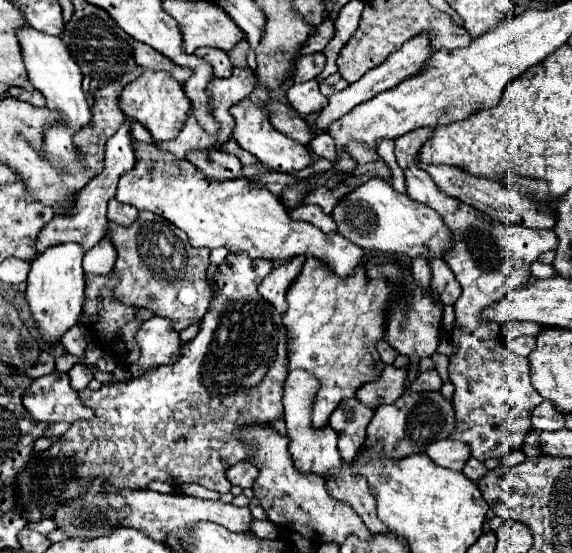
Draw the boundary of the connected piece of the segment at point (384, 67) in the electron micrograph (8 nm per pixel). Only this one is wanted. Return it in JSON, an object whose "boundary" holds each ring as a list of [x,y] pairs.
{"boundary":[[[427,34],[415,36],[413,40],[405,42],[397,52],[393,52],[393,56],[389,56],[389,60],[385,60],[385,64],[379,64],[377,68],[369,70],[359,82],[349,84],[349,88],[347,88],[345,92],[337,92],[337,94],[329,96],[329,104],[317,114],[315,128],[317,128],[317,130],[327,130],[333,122],[337,122],[341,116],[345,116],[345,114],[347,114],[349,110],[353,110],[355,106],[359,106],[359,104],[363,104],[363,102],[375,98],[375,96],[381,94],[383,90],[391,90],[391,88],[395,88],[401,80],[415,76],[415,74],[421,70],[421,66],[425,64],[425,60],[427,60],[431,54],[433,54],[433,50],[429,48]]]}

